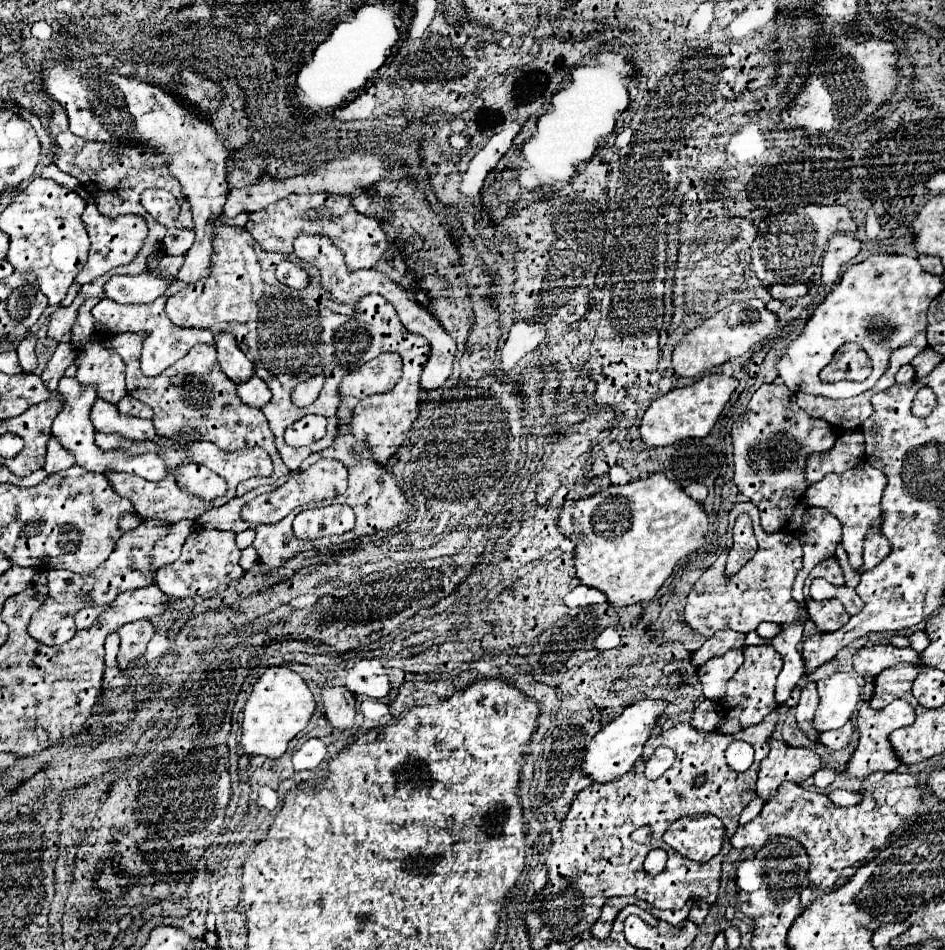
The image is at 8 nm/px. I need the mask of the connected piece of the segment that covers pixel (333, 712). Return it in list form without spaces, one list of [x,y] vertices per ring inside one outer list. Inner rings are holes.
[[[344,686],[324,688],[322,702],[324,702],[324,714],[334,728],[346,732],[354,726],[354,722],[356,722],[356,698]]]

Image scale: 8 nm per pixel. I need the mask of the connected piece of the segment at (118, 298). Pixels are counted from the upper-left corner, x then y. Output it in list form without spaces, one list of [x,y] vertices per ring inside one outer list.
[[[150,272],[136,276],[112,276],[104,284],[104,298],[122,304],[146,304],[154,302],[170,286],[170,280],[154,278]]]

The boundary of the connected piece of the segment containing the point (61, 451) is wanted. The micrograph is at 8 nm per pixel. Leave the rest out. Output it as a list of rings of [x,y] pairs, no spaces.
[[[50,436],[46,446],[48,446],[48,454],[46,454],[44,470],[48,474],[56,474],[56,472],[66,470],[75,464],[73,455],[60,444],[60,440],[56,436]]]

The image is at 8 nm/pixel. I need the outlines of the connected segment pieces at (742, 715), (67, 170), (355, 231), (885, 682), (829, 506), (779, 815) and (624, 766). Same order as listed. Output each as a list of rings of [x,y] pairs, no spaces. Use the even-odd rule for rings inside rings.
[[[760,644],[760,646],[744,648],[744,658],[746,660],[742,668],[734,674],[732,682],[728,682],[724,704],[728,706],[728,710],[732,710],[732,714],[728,716],[740,720],[740,724],[746,728],[762,722],[762,718],[778,706],[774,700],[774,684],[776,684],[776,676],[782,670],[782,656],[774,650],[772,644]]]
[[[46,98],[46,104],[52,108],[52,114],[50,114],[50,136],[52,136],[52,142],[56,146],[56,154],[52,158],[52,164],[56,164],[64,174],[70,174],[74,176],[76,180],[80,180],[80,184],[92,194],[92,198],[96,200],[96,206],[98,210],[104,214],[104,216],[110,216],[114,218],[116,214],[138,214],[142,216],[146,222],[148,222],[148,238],[140,250],[140,256],[146,256],[152,252],[152,248],[156,248],[156,238],[158,234],[154,234],[154,218],[144,210],[144,206],[140,204],[140,194],[146,190],[146,188],[166,188],[168,192],[172,192],[180,204],[182,204],[182,210],[180,210],[180,216],[178,216],[178,222],[176,226],[178,228],[192,228],[192,212],[190,212],[190,202],[186,200],[186,196],[180,192],[180,182],[170,176],[170,172],[164,166],[164,160],[158,152],[154,152],[150,146],[146,144],[138,144],[138,146],[120,146],[118,148],[118,156],[120,156],[120,166],[102,166],[102,162],[98,160],[98,152],[100,152],[100,146],[94,148],[92,140],[84,140],[84,138],[78,138],[70,132],[68,128],[68,116],[66,116],[66,110],[62,108],[62,104],[58,104],[56,100],[52,98]]]
[[[328,192],[304,196],[290,194],[264,210],[250,214],[250,224],[246,224],[246,230],[266,252],[292,252],[292,240],[298,236],[298,232],[318,232],[322,236],[330,236],[334,244],[342,248],[350,270],[372,268],[394,246],[394,238],[378,220],[370,220],[368,216],[362,216],[350,208],[350,196]]]
[[[898,663],[894,668],[886,668],[874,682],[876,692],[872,700],[868,702],[870,708],[882,710],[884,704],[890,704],[892,700],[906,700],[908,704],[918,704],[912,695],[912,683],[919,674],[919,668],[910,663]]]
[[[860,462],[858,466],[854,466],[852,470],[846,470],[842,474],[830,474],[824,476],[822,482],[812,484],[806,490],[808,496],[808,506],[820,506],[826,508],[828,512],[832,512],[844,530],[844,542],[842,546],[848,552],[850,558],[850,566],[862,574],[862,542],[866,536],[866,530],[870,526],[880,526],[882,524],[882,510],[880,510],[880,500],[882,500],[882,492],[886,486],[886,476],[882,472],[878,472],[876,468],[872,468],[866,462]]]
[[[874,772],[866,778],[862,790],[864,800],[856,806],[838,808],[834,802],[818,790],[802,788],[796,782],[786,782],[778,788],[778,794],[762,808],[762,812],[748,824],[740,826],[732,838],[732,846],[762,848],[774,836],[790,836],[798,840],[810,858],[808,880],[820,890],[834,886],[840,872],[856,862],[868,860],[874,852],[884,846],[886,838],[900,828],[920,808],[920,788],[916,776],[896,772]]]
[[[640,700],[632,706],[628,706],[618,718],[614,718],[610,724],[606,724],[586,744],[586,752],[584,752],[584,760],[582,760],[582,774],[600,784],[622,778],[634,766],[634,762],[640,758],[642,748],[644,748],[646,740],[650,738],[650,732],[656,726],[656,718],[664,712],[666,706],[668,706],[668,702],[662,702],[662,700]]]

